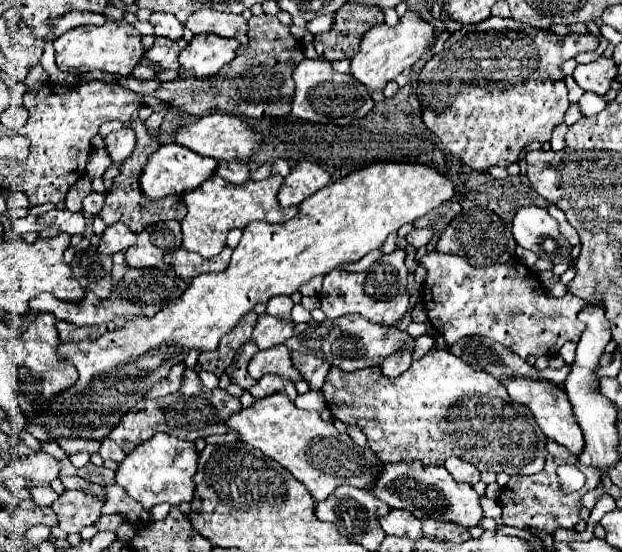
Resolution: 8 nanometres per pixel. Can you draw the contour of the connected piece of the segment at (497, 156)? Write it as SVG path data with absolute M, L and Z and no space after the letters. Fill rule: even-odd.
M488 17L486 21L482 23L476 23L476 25L464 25L460 31L452 33L452 37L444 43L444 49L434 55L426 65L424 69L420 71L420 79L418 79L418 99L422 103L422 119L424 119L424 125L442 141L442 145L456 157L460 159L462 163L470 165L472 169L478 169L478 171L486 171L490 165L500 165L500 167L506 167L510 163L516 161L518 153L532 141L550 141L550 135L552 135L552 129L564 121L564 113L568 109L568 91L564 87L564 73L560 71L560 65L566 61L566 59L572 59L576 57L578 53L582 51L594 51L598 47L598 39L594 35L556 35L554 31L550 29L536 29L536 27L530 27L530 25L520 25L518 23L518 29L516 29L516 21L512 19L500 19L500 17Z

